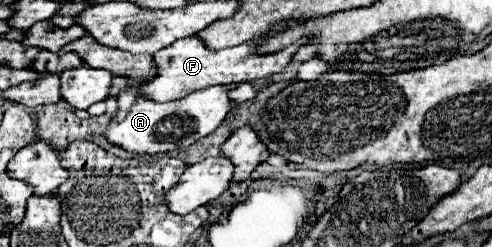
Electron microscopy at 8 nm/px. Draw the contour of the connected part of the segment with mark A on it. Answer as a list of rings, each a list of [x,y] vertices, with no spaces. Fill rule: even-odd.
[[[143,82],[127,86],[123,92],[119,92],[117,114],[111,118],[105,130],[105,138],[109,144],[115,144],[137,156],[155,156],[183,150],[195,140],[211,134],[233,108],[223,86],[211,86],[173,102],[151,102],[139,94],[141,84]]]

